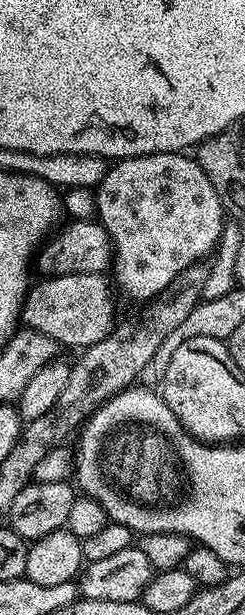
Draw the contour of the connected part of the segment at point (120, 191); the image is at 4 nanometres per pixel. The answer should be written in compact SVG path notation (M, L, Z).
M187 153L143 154L137 158L119 159L105 169L104 179L95 187L94 193L95 217L104 225L112 241L110 274L115 289L133 298L136 304L158 297L182 271L203 263L220 244L220 233L226 225L224 204L214 184L210 184L210 176L206 176L200 163Z

